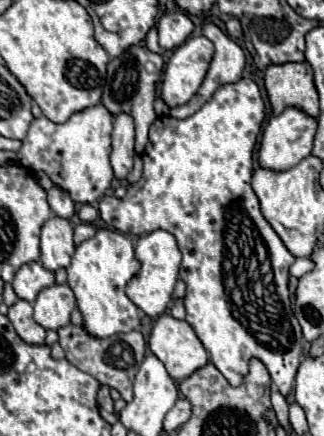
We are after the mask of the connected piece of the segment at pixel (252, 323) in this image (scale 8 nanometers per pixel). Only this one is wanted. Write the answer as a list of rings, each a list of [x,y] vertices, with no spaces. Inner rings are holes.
[[[248,77],[220,87],[208,103],[186,119],[174,119],[170,115],[158,117],[150,125],[148,145],[142,153],[142,179],[128,185],[126,197],[120,201],[116,197],[102,197],[98,211],[102,217],[102,207],[106,205],[106,225],[120,229],[124,235],[144,235],[152,229],[170,231],[182,253],[180,279],[186,283],[186,321],[208,351],[210,363],[232,387],[238,387],[248,373],[250,359],[256,357],[268,369],[278,391],[288,397],[302,359],[302,329],[294,317],[288,291],[288,269],[294,263],[294,255],[286,251],[284,243],[266,223],[258,197],[250,187],[252,151],[262,121],[264,103],[260,89]]]

